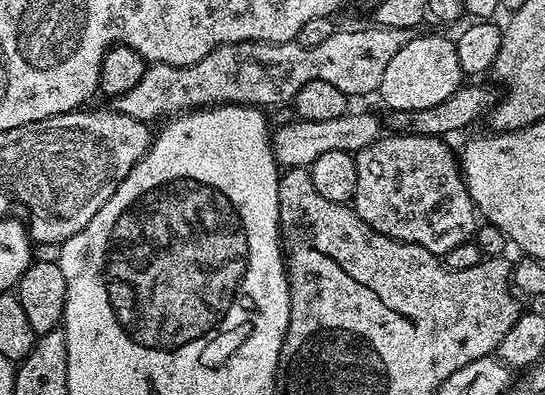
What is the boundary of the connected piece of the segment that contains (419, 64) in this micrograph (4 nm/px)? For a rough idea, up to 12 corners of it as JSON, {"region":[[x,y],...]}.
{"region":[[415,35],[387,63],[386,110],[443,103],[463,74],[450,38]]}

